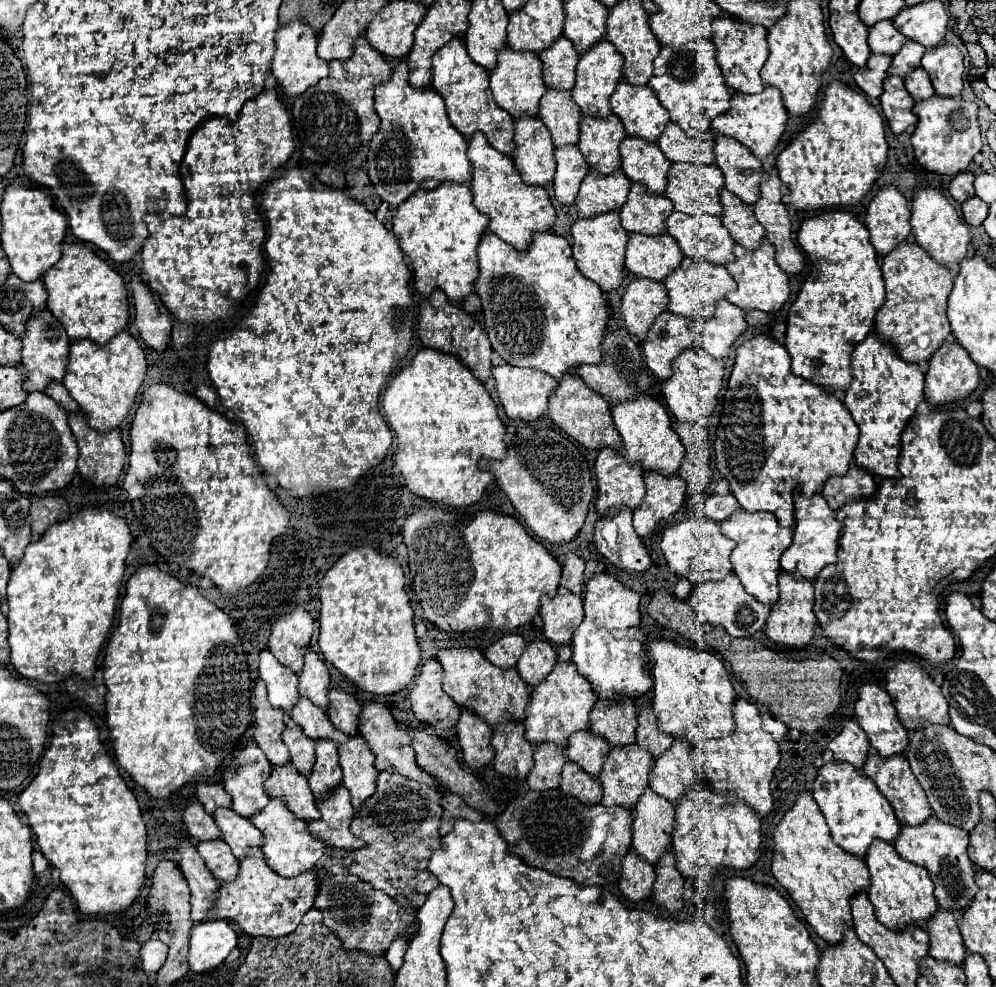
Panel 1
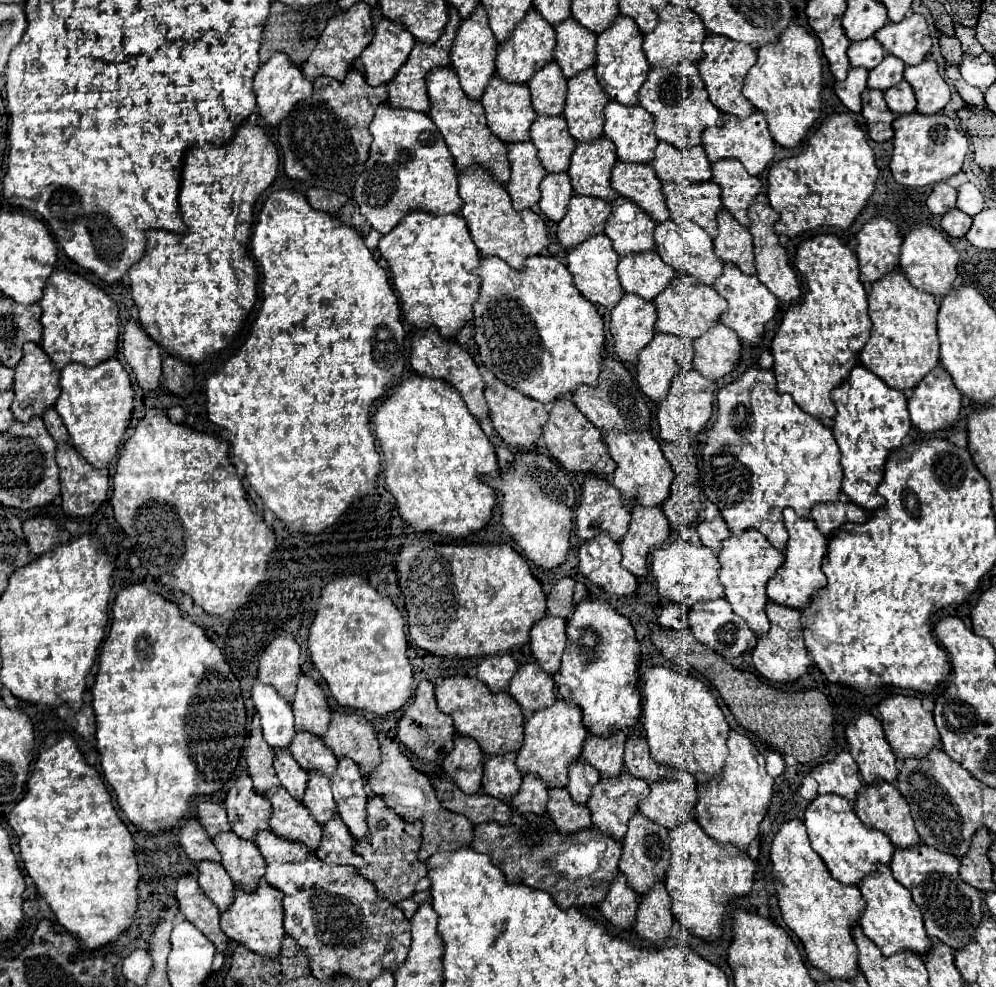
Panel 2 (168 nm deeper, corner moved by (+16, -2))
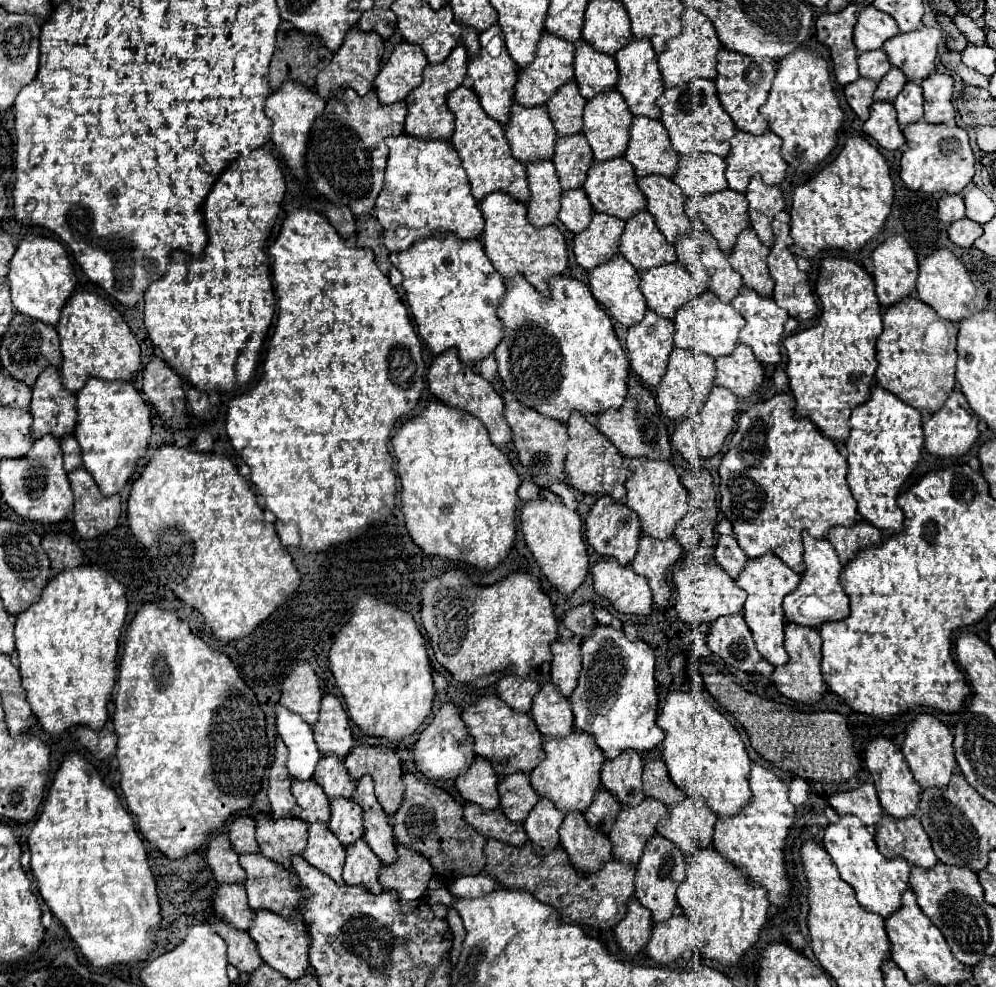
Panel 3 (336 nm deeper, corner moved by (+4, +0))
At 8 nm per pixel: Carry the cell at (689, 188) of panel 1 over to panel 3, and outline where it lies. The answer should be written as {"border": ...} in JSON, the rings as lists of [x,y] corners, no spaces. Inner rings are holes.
{"border":[[[724,189],[700,199],[686,199],[684,207],[690,217],[700,219],[708,227],[726,255],[734,247],[736,235],[750,225],[748,201],[734,189]]]}

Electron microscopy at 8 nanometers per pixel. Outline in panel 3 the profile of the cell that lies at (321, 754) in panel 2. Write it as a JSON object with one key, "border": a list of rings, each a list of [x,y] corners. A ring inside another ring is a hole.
{"border":[[[322,755],[314,779],[324,787],[324,793],[328,797],[346,797],[350,799],[354,793],[354,779],[348,775],[344,763],[336,759],[334,755]]]}

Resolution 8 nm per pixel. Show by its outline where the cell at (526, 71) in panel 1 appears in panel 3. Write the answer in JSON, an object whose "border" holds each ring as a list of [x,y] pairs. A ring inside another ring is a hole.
{"border":[[[512,103],[504,133],[514,157],[522,163],[532,159],[550,159],[554,155],[556,129],[544,105],[524,107]]]}

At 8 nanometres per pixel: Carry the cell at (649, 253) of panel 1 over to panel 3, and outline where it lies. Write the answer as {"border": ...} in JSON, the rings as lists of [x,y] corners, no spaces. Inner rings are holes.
{"border":[[[678,261],[652,267],[640,275],[640,291],[652,311],[672,319],[676,309],[692,297],[708,289],[707,283],[694,281],[690,273]]]}

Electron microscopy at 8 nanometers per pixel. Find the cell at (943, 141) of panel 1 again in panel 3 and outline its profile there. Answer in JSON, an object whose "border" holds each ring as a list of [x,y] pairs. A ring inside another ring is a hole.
{"border":[[[916,121],[904,127],[904,137],[908,143],[908,151],[902,153],[900,161],[900,177],[912,191],[924,193],[958,193],[962,191],[974,177],[974,153],[970,147],[970,135],[966,129],[948,123],[928,123]]]}

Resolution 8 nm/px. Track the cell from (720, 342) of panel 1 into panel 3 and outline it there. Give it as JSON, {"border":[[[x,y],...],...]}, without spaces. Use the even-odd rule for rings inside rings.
{"border":[[[738,343],[730,355],[716,357],[716,385],[724,385],[738,397],[752,395],[764,379],[762,363],[754,357],[752,349]]]}

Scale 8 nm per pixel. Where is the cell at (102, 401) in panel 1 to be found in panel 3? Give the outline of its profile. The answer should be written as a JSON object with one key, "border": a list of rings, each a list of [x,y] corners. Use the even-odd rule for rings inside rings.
{"border":[[[90,377],[76,393],[76,413],[74,435],[82,447],[84,467],[92,473],[104,495],[120,493],[150,443],[150,409],[142,393],[134,387],[134,381],[102,381]]]}

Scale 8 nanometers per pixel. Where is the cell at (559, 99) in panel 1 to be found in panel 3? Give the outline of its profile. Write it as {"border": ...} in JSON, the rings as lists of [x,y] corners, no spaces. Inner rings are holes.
{"border":[[[584,133],[558,135],[552,163],[556,167],[556,175],[560,179],[562,189],[582,187],[586,181],[586,171],[592,165],[592,161],[592,149]]]}

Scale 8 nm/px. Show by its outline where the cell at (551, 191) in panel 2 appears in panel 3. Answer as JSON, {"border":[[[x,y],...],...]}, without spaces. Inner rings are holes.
{"border":[[[568,189],[562,191],[562,207],[558,213],[558,219],[570,229],[572,233],[580,233],[588,223],[592,215],[592,205],[582,189]]]}

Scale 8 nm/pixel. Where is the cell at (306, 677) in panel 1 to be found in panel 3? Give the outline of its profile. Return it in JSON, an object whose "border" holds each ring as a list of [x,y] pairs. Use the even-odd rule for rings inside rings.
{"border":[[[326,693],[320,701],[320,717],[314,723],[312,731],[320,753],[324,755],[332,753],[340,757],[340,761],[346,759],[350,747],[354,745],[348,715],[342,703],[330,693]]]}

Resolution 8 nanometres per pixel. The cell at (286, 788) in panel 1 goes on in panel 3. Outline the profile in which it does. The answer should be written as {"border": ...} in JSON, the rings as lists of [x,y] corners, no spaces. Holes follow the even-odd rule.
{"border":[[[308,823],[308,843],[302,851],[302,857],[318,867],[320,871],[328,873],[336,883],[342,881],[342,867],[344,867],[344,845],[336,839],[336,835],[322,823]]]}

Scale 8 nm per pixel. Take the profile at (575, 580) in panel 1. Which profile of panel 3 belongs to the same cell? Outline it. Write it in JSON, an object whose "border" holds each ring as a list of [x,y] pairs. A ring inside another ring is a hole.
{"border":[[[590,601],[582,603],[582,605],[576,605],[576,607],[570,607],[562,619],[564,627],[570,629],[574,633],[576,639],[584,639],[590,635],[592,627],[596,625],[596,619],[592,617],[592,609],[594,605]]]}

